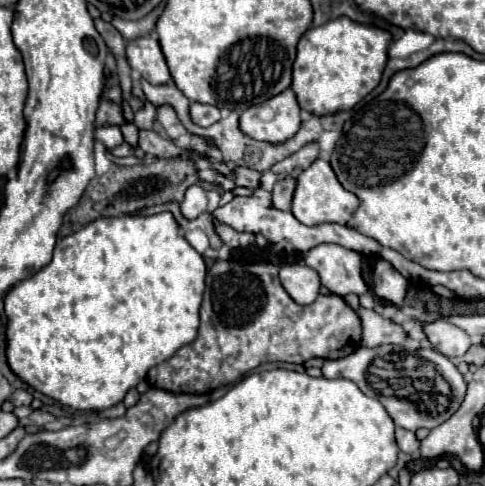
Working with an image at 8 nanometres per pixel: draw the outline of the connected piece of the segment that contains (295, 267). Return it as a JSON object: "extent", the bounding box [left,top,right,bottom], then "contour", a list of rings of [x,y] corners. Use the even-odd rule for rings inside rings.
{"extent":[279,261,321,305],"contour":[[[303,261],[281,265],[279,279],[285,291],[299,305],[309,305],[319,295],[319,287],[321,287],[319,275],[315,273],[315,269],[307,267]]]}

